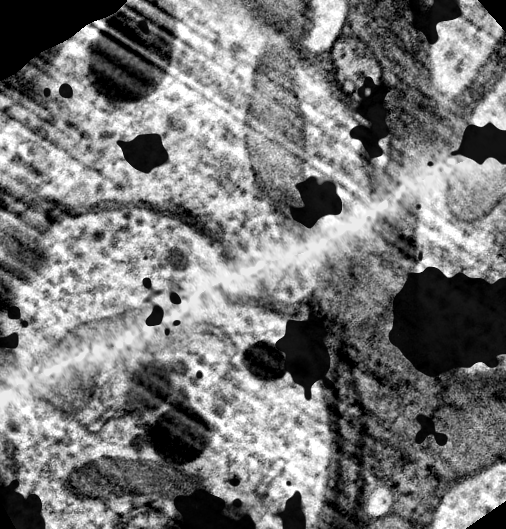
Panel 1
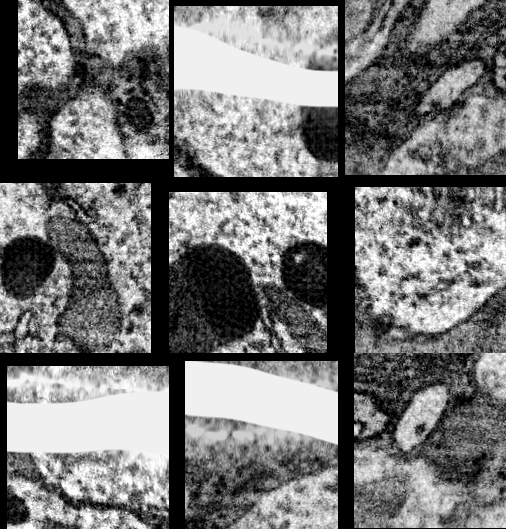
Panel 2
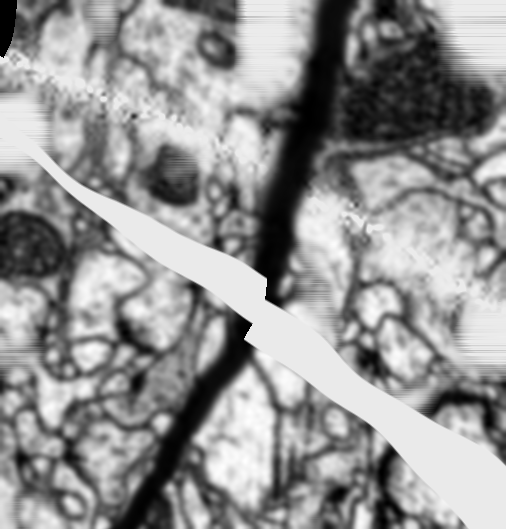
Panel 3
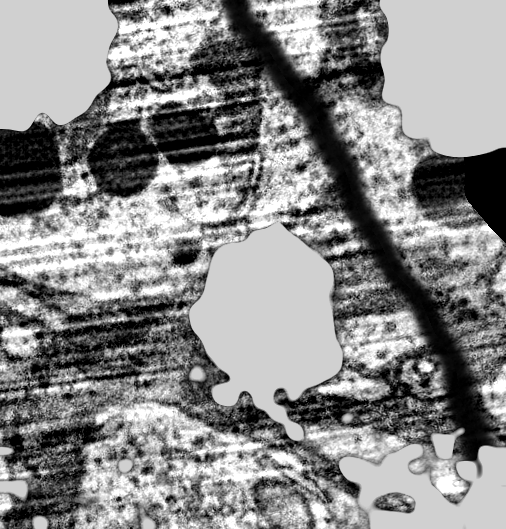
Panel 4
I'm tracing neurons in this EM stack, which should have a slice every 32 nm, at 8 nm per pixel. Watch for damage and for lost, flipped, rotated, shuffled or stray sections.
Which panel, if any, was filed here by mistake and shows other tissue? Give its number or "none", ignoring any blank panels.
3

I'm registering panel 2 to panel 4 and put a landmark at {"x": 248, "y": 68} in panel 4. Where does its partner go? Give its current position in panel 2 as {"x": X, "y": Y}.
{"x": 104, "y": 299}

